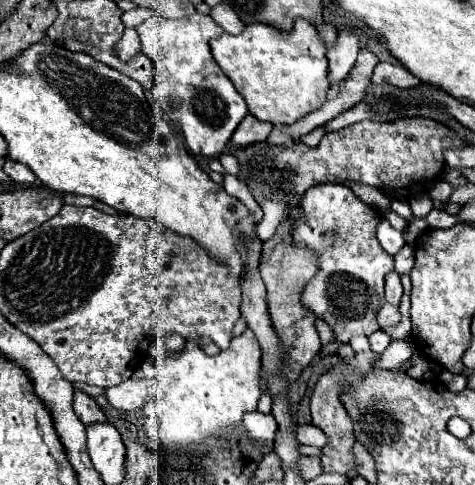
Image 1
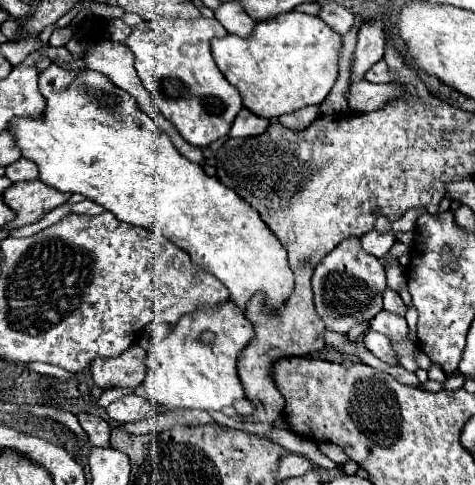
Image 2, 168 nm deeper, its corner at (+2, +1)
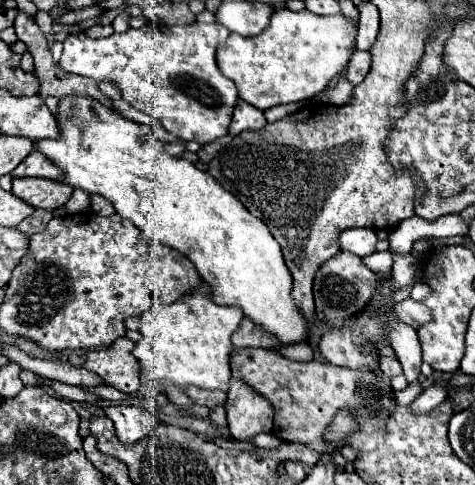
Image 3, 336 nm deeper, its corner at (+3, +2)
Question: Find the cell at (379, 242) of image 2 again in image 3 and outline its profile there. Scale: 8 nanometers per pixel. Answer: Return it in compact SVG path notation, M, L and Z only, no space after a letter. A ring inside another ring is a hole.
M348 228L340 232L340 248L346 252L352 252L356 256L366 256L374 252L374 246L378 242L376 232L370 228Z

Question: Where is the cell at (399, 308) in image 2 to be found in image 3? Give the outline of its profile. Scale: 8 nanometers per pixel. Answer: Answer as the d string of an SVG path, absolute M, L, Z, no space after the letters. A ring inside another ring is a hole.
M412 298L394 304L394 314L402 322L408 322L408 326L412 326L412 328L418 328L432 318L432 314L428 314L428 308L422 302L416 302Z

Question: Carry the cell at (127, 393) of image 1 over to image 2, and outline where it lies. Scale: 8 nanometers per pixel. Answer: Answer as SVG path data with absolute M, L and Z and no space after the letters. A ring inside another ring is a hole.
M129 393L117 401L113 401L107 407L107 413L111 419L119 423L129 423L129 421L139 421L151 411L151 403L145 401L139 393Z

